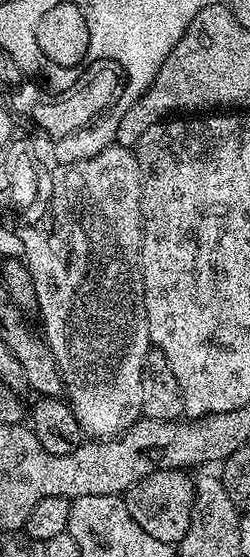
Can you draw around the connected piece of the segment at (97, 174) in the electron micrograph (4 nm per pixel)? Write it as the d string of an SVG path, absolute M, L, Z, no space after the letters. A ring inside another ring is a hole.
M114 143L106 152L91 158L90 161L77 161L73 165L60 166L51 177L51 192L47 198L47 208L42 213L40 221L32 222L30 229L33 230L29 234L26 232L23 237L25 242L23 260L29 266L29 274L35 283L37 305L39 310L41 309L41 319L45 323L43 339L55 359L57 370L61 373L61 384L67 394L67 400L73 409L75 419L79 419L82 434L94 442L124 437L130 427L136 425L143 417L145 385L143 365L151 348L147 311L145 310L145 288L141 282L143 222L141 219L141 172L136 156L132 152L123 151L118 144Z

